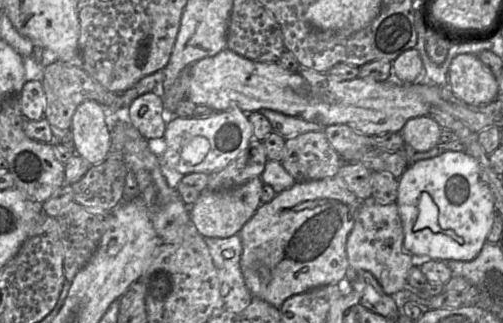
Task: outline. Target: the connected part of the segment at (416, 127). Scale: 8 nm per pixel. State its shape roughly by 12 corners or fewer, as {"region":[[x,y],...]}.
{"region":[[428,115],[400,131],[405,147],[426,152],[438,145],[440,125]]}

